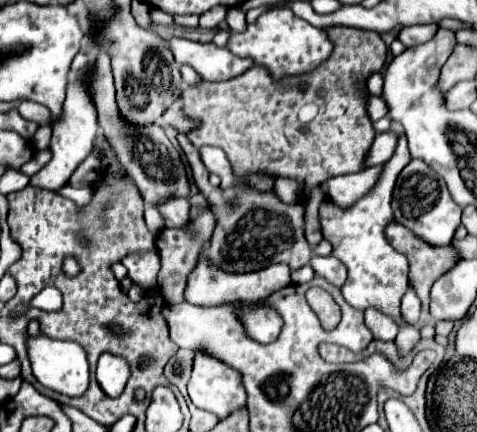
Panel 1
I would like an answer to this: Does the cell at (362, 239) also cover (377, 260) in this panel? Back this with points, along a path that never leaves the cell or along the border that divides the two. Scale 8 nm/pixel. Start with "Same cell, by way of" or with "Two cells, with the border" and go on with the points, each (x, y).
Same cell, by way of (363, 254)

